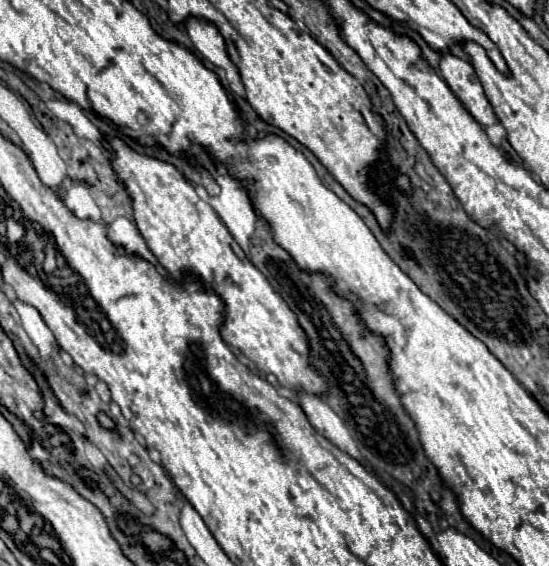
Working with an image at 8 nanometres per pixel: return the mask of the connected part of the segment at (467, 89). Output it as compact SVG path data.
M447 53L441 57L439 75L443 77L443 81L447 81L447 85L451 85L455 97L459 97L463 105L467 105L467 111L471 113L471 117L475 117L475 121L479 121L479 125L489 127L499 123L471 63Z

